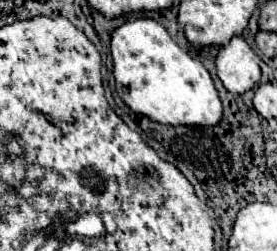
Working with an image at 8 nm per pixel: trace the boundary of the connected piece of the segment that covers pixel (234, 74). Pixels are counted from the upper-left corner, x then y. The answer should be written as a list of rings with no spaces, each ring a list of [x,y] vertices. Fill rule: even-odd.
[[[233,37],[229,45],[221,47],[215,59],[217,77],[231,93],[245,93],[261,79],[259,55],[247,45],[245,39]]]

